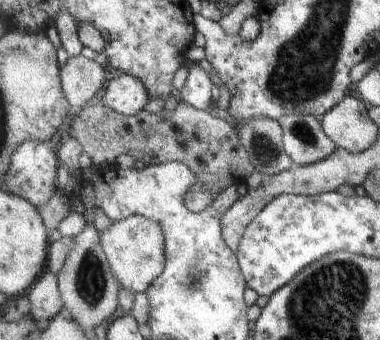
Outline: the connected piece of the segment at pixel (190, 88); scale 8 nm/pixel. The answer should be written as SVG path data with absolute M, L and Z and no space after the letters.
M197 63L190 69L187 82L178 96L198 109L209 111L212 106L212 92L214 92L212 76Z

